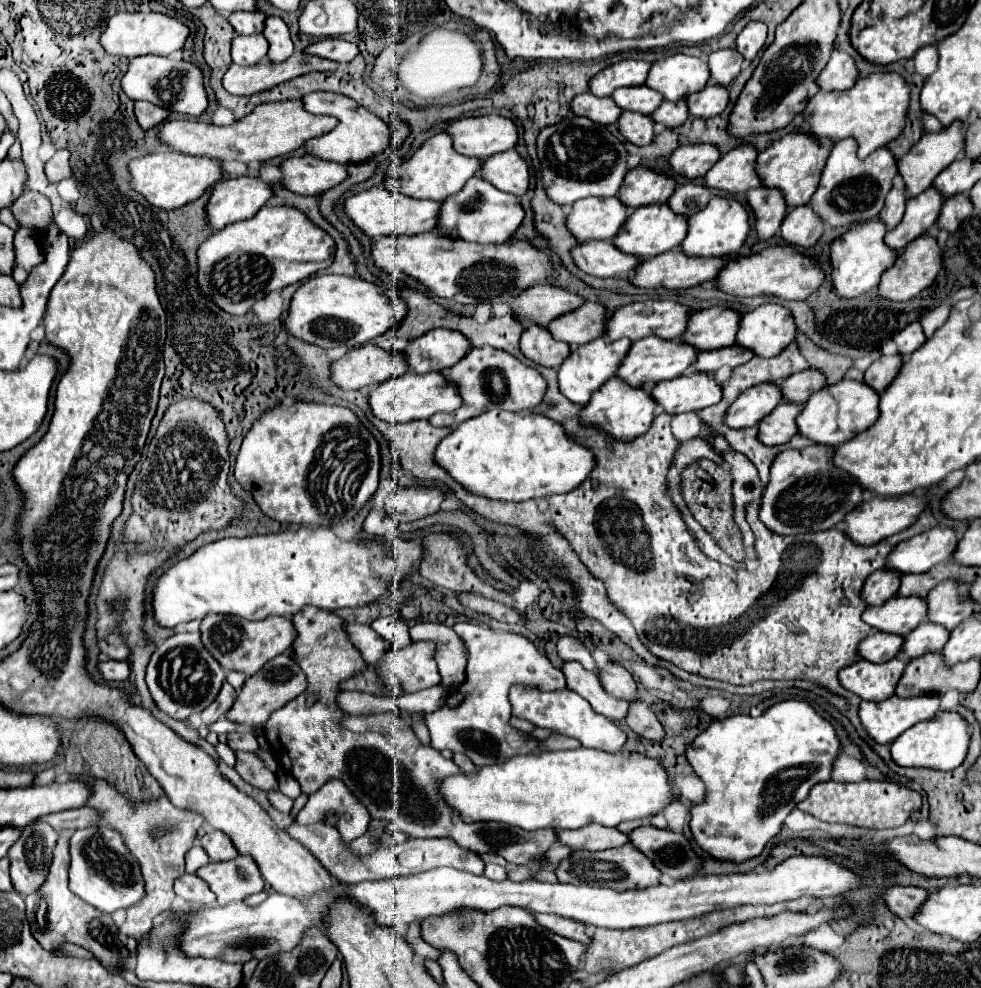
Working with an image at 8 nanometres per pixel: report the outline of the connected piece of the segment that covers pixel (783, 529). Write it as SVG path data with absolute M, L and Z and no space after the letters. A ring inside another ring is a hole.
M807 446L801 450L783 450L773 460L759 510L759 520L769 530L785 536L829 530L841 524L845 514L861 504L861 486L831 464L831 452L827 446Z

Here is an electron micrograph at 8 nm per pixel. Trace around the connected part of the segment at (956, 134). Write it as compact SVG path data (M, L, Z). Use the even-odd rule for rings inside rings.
M953 122L953 126L949 128L943 128L935 134L923 134L921 140L901 158L897 160L897 170L905 182L905 188L907 188L907 196L913 198L917 194L921 194L923 190L927 190L931 186L931 182L935 180L937 172L943 172L955 158L961 156L961 152L965 150L965 134L963 134L963 128L959 122Z

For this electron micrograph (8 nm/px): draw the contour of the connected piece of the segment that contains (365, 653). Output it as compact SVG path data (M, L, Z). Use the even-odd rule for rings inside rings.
M347 624L345 632L349 636L349 642L361 652L361 656L365 658L365 662L369 662L373 666L377 666L377 662L391 648L391 644L385 638L381 638L377 632L373 632L369 626Z

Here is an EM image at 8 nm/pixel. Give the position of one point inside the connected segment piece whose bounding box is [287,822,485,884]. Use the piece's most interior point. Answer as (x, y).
(321, 840)

